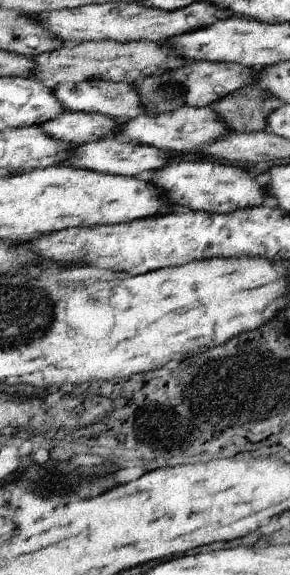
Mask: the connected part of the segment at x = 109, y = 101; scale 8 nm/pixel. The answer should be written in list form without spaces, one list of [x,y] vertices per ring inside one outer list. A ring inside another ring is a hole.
[[[87,80],[84,82],[68,82],[57,84],[53,93],[69,111],[100,113],[118,121],[145,114],[146,109],[140,102],[140,95],[134,90],[134,85],[127,82],[107,80]]]

